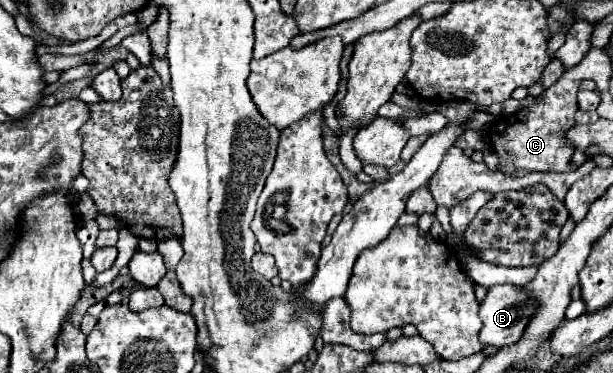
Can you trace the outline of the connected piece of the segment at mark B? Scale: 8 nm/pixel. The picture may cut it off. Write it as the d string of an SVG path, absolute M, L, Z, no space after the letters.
M496 285L480 305L480 343L484 347L504 347L516 343L528 321L528 305L516 293L516 285Z

